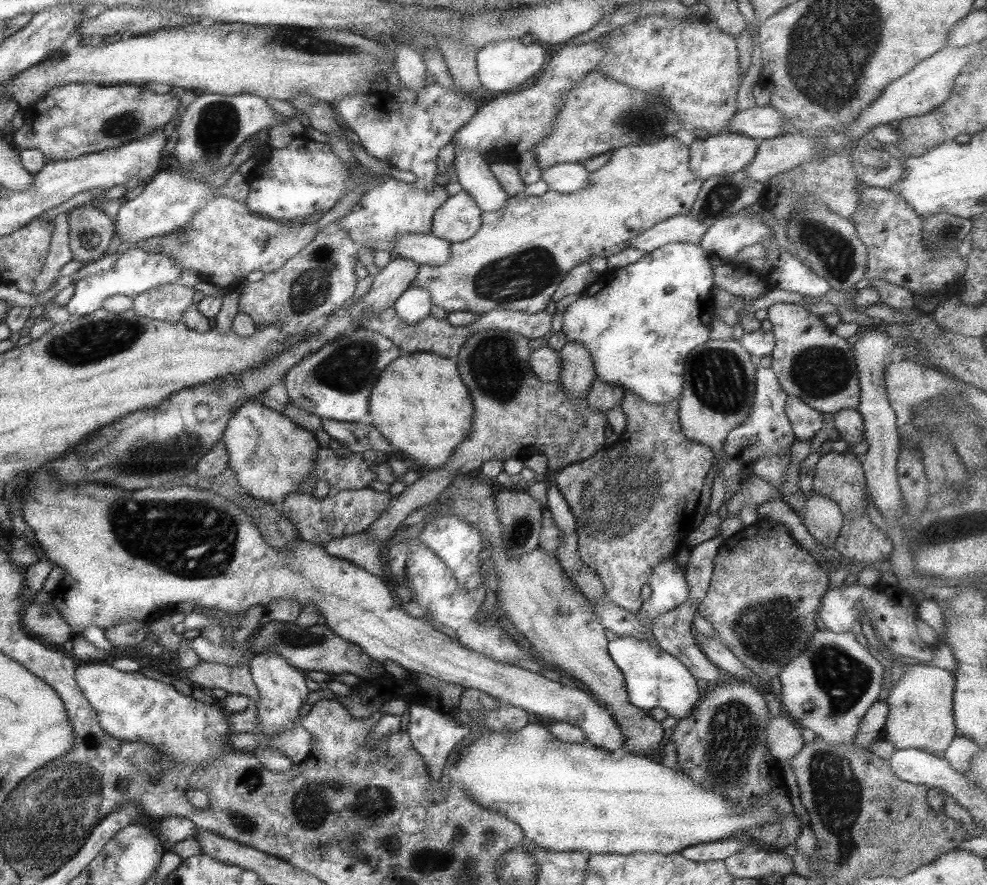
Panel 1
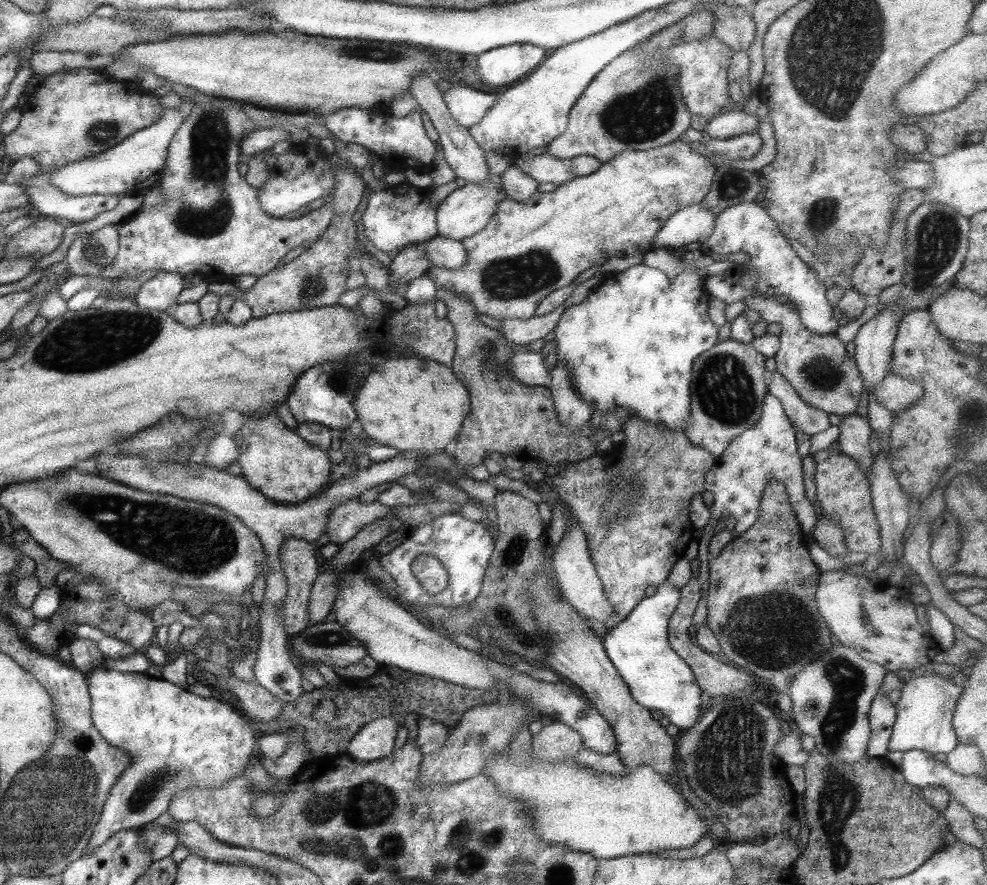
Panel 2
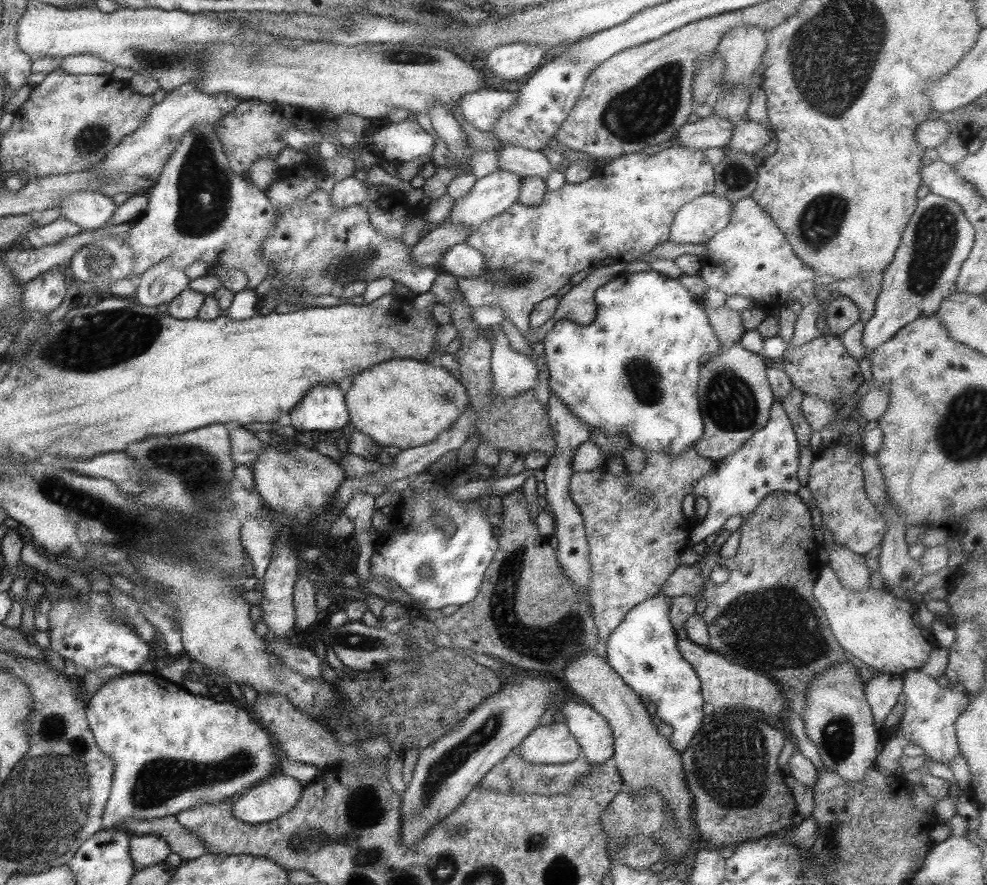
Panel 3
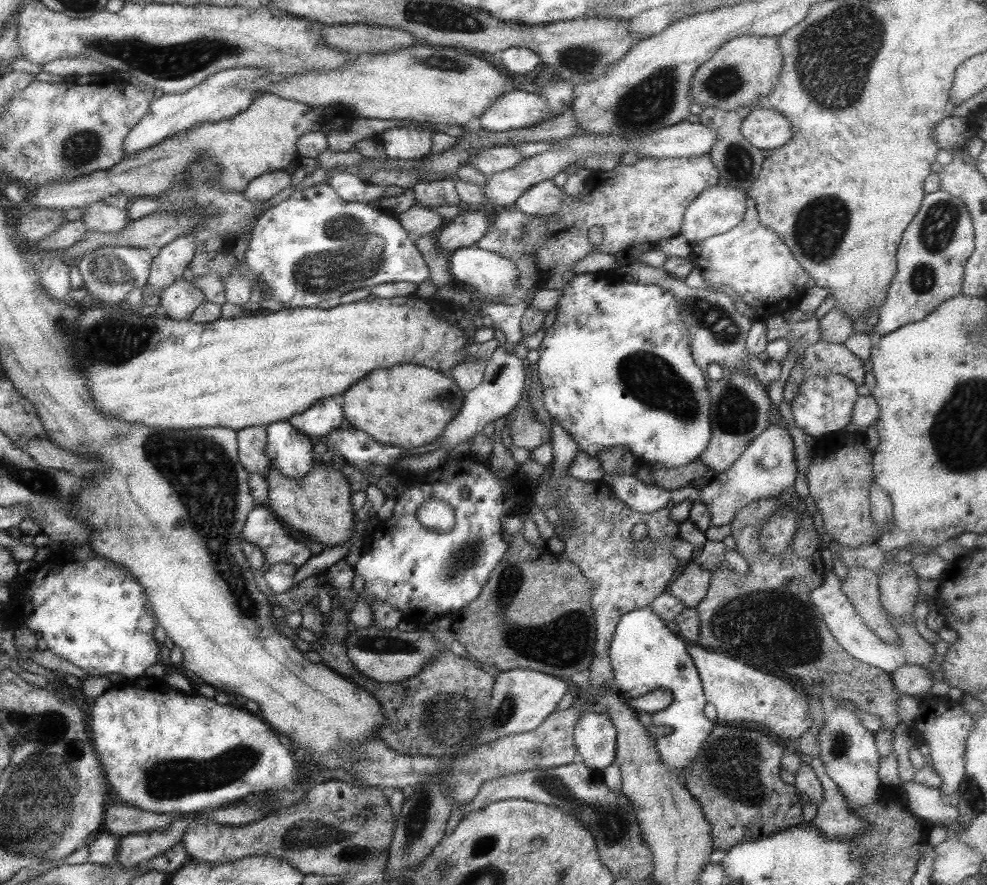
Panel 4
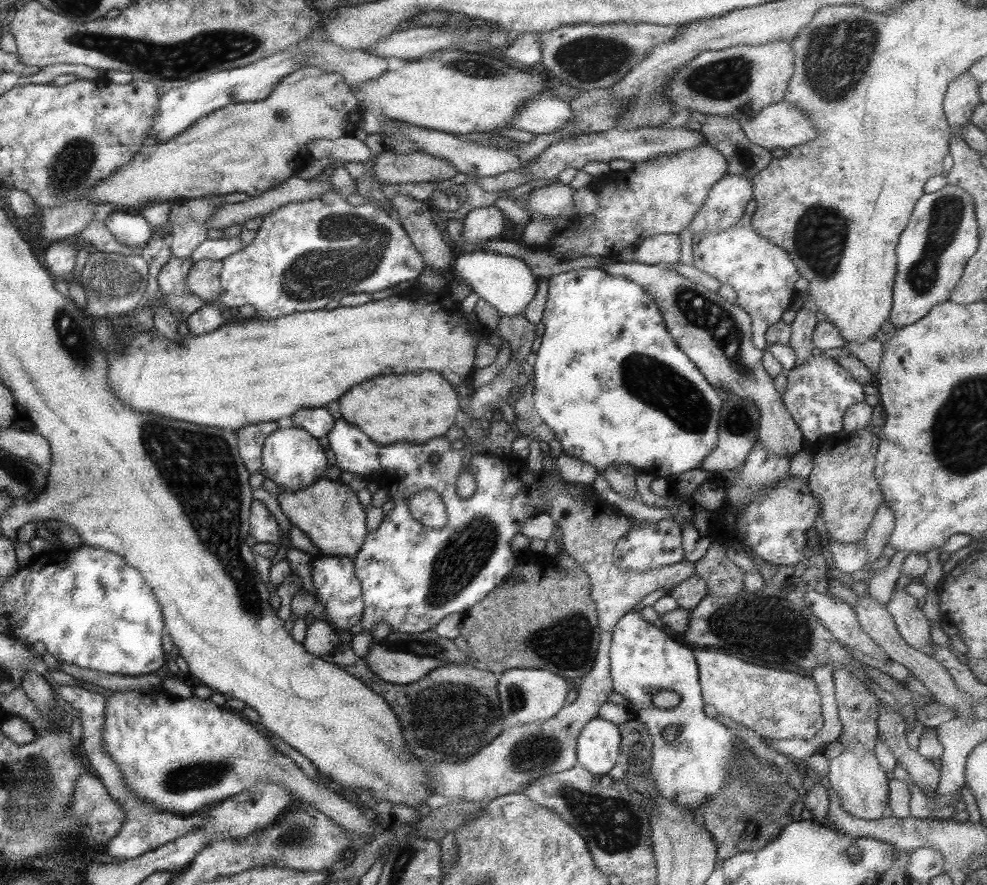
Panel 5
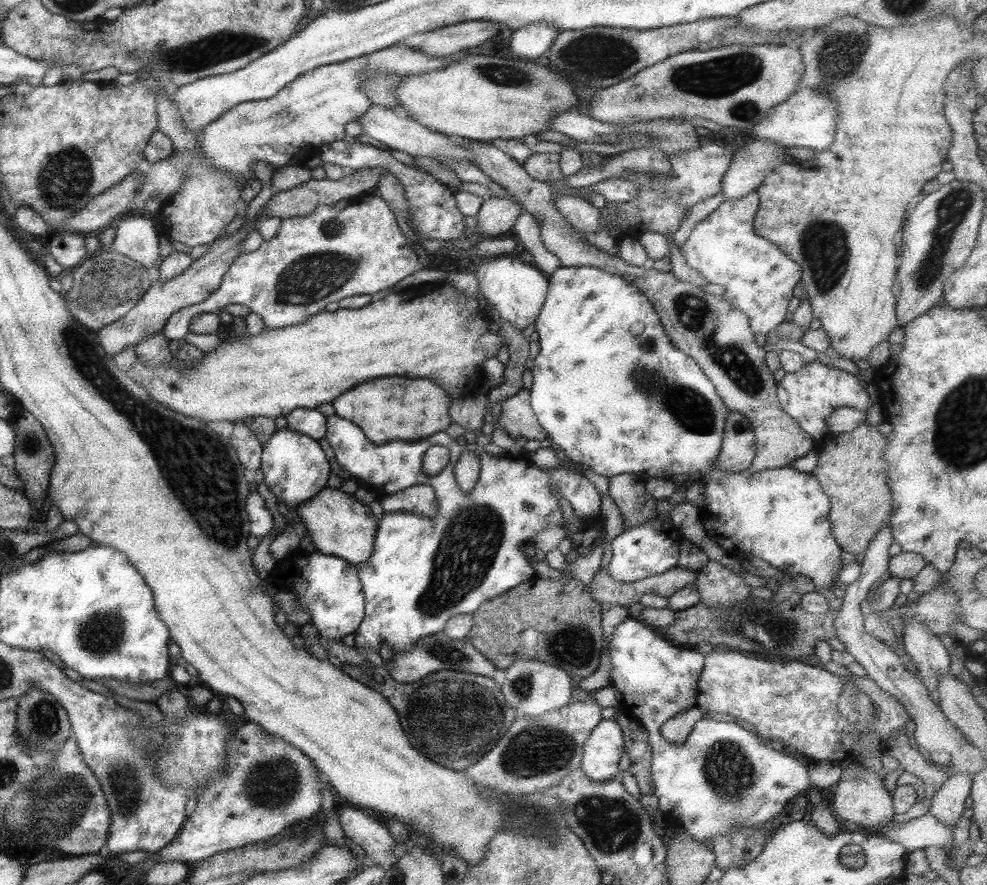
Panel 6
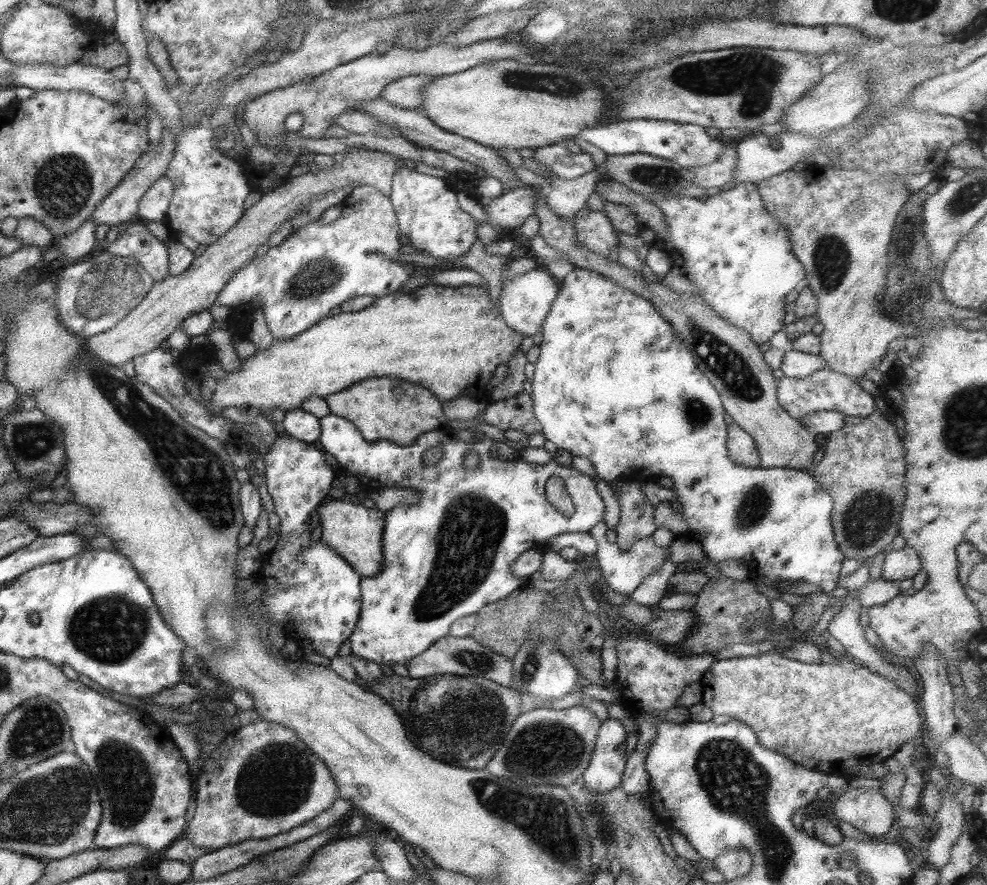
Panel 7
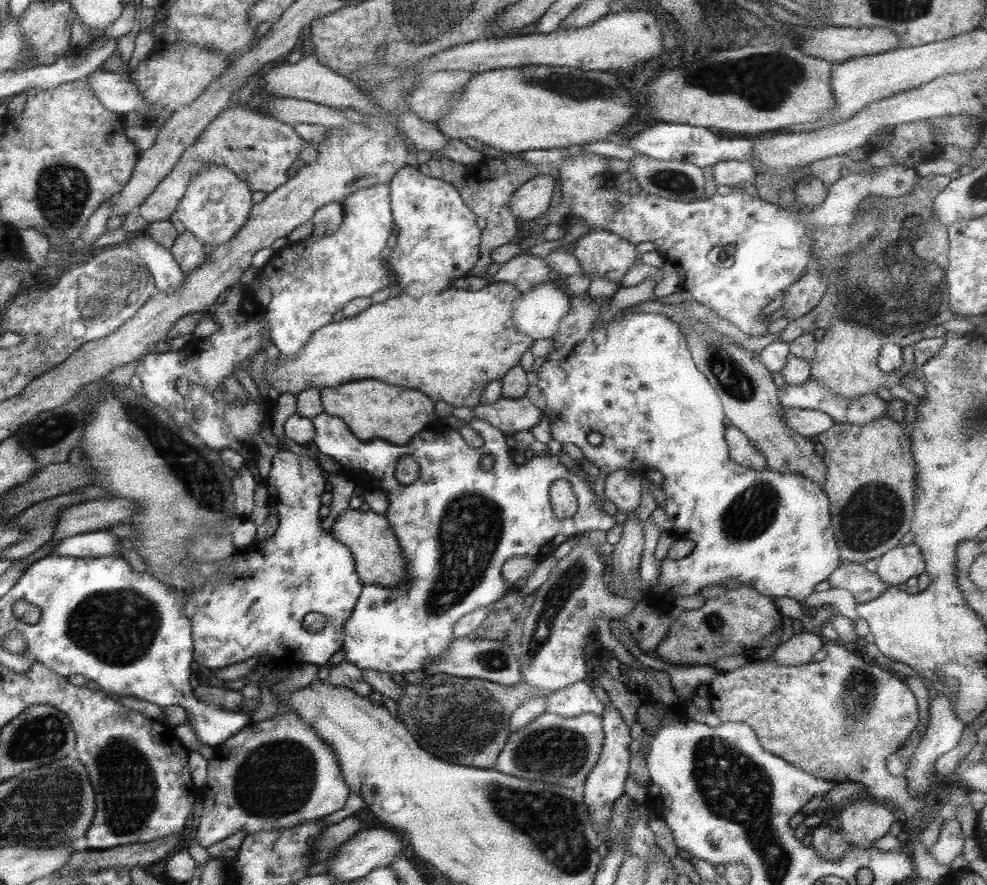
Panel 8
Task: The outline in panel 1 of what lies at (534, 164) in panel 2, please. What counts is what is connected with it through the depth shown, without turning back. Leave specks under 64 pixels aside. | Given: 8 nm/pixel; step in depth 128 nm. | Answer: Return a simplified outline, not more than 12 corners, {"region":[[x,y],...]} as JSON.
{"region":[[582,163],[543,168],[541,178],[553,191],[573,193],[589,183]]}

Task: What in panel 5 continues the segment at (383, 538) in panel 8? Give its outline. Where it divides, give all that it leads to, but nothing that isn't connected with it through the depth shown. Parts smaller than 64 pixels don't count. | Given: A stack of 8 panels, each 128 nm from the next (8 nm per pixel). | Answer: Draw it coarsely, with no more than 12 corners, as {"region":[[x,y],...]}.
{"region":[[325,476],[277,500],[321,555],[354,559],[367,507]]}

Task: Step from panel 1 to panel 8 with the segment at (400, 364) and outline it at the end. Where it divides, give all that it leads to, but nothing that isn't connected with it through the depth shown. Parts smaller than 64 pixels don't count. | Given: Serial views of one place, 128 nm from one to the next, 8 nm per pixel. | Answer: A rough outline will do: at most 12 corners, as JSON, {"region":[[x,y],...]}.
{"region":[[380,380],[321,390],[360,440],[405,445],[434,402]]}

